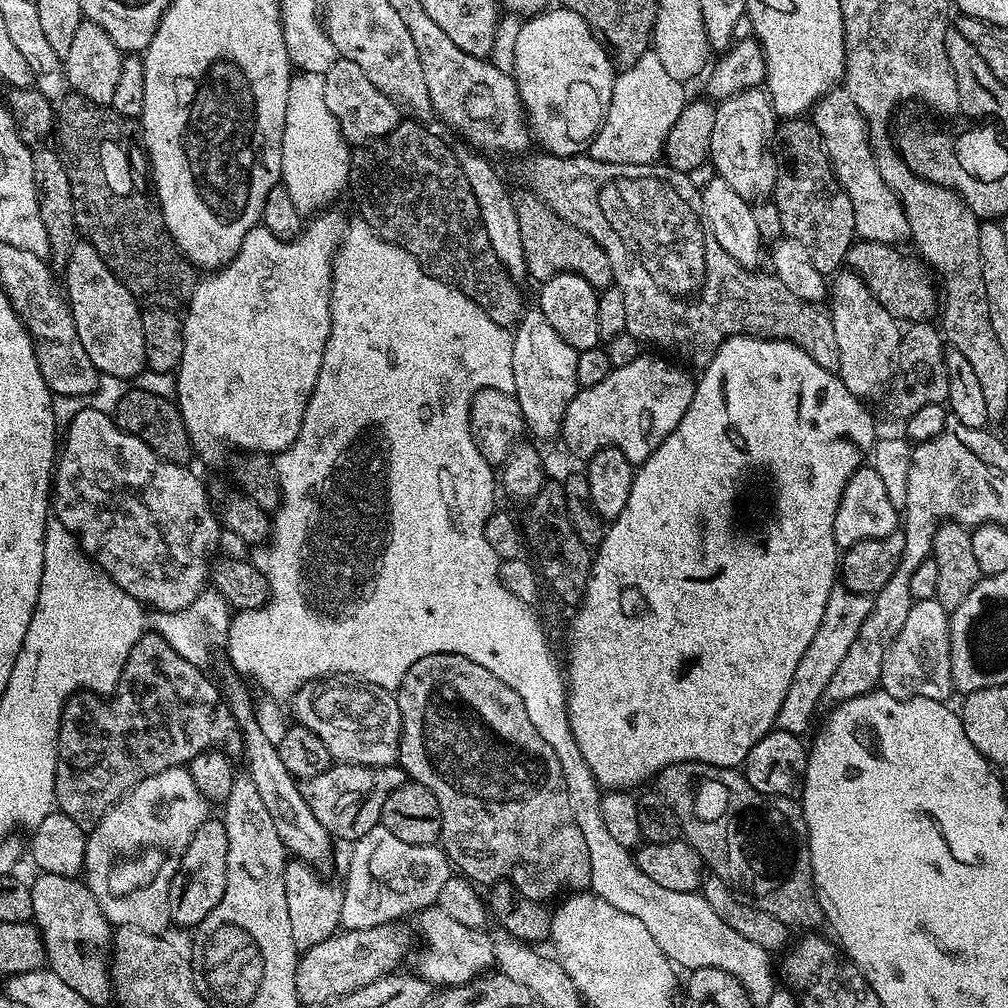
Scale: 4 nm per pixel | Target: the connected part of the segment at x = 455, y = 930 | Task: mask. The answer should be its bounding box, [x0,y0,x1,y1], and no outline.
[418,906,494,986]

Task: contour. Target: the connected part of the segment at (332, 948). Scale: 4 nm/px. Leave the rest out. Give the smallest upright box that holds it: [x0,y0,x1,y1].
[296,922,412,1006]

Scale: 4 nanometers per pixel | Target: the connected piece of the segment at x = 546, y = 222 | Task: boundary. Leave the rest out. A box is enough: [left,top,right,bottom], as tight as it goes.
[512,190,613,290]

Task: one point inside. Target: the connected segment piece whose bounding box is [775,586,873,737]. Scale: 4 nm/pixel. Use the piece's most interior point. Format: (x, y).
(846, 611)

